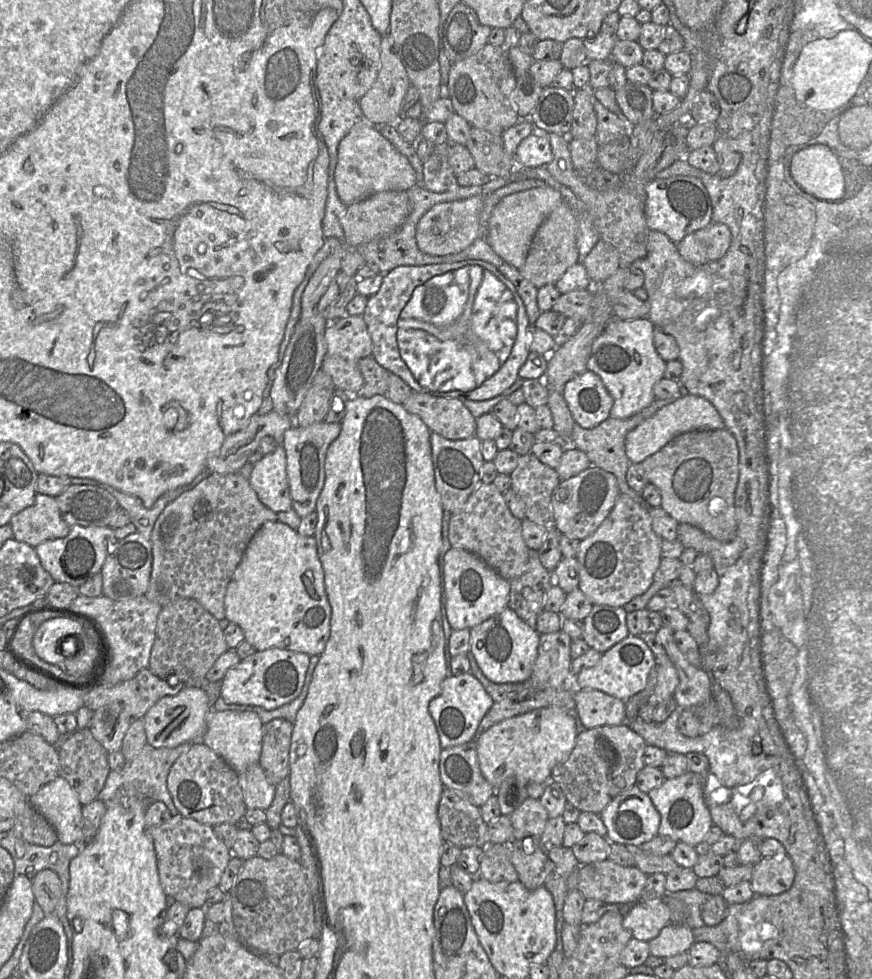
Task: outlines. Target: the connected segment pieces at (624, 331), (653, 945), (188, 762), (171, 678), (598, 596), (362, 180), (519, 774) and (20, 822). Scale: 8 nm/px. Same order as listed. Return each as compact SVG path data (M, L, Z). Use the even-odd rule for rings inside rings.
M613 318L594 340L587 361L587 370L597 374L613 399L610 417L628 418L656 398L654 386L664 375L666 362L654 346L654 325L648 318L622 320Z
M670 923L648 943L652 956L667 958L689 951L694 942L693 929L686 924Z
M204 742L195 743L180 755L170 768L168 790L180 815L211 827L221 823L240 822L247 810L239 775Z
M182 598L162 607L149 658L150 671L171 685L206 677L219 656L228 650L218 620L198 601Z
M620 493L605 520L579 543L578 588L593 606L623 607L652 585L662 559L662 541L651 527L649 511Z
M366 120L356 124L340 141L334 178L338 197L347 206L375 193L407 191L417 185L415 171L408 159Z
M559 707L538 708L505 719L483 732L476 738L477 758L484 778L496 790L507 778L515 778L516 785L529 783L546 784L550 781L552 770L564 763L576 745L578 732L575 719Z
M29 801L15 817L13 827L8 832L29 844L43 847L52 846L57 841L57 833L53 826Z

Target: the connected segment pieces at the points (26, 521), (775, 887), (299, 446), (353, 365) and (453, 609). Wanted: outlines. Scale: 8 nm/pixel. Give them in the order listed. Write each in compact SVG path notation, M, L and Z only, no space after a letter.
M36 493L34 503L31 506L13 515L9 524L13 532L13 538L32 547L36 547L47 540L64 538L70 531L70 527L61 516L56 498L41 493Z
M763 857L754 865L751 886L755 895L778 895L788 891L794 882L795 869L790 857Z
M322 421L306 428L293 426L284 433L286 472L291 498L291 509L304 517L316 510L317 499L325 482L325 459L329 445L339 436L341 423Z
M345 314L340 319L329 323L325 332L325 342L327 351L321 370L331 377L336 389L356 396L364 383L358 362L360 359L372 355L372 340L363 317Z
M451 547L444 556L443 589L446 613L453 630L472 629L508 605L510 585L474 554Z

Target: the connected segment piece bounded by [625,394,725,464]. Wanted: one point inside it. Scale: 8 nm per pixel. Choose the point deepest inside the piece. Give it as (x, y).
(689, 412)

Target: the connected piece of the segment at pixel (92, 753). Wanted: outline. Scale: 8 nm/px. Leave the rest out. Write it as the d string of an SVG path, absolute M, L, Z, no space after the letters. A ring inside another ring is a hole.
M89 728L78 729L60 746L59 775L70 784L82 805L87 805L98 798L108 778L110 768L108 752L95 739Z

